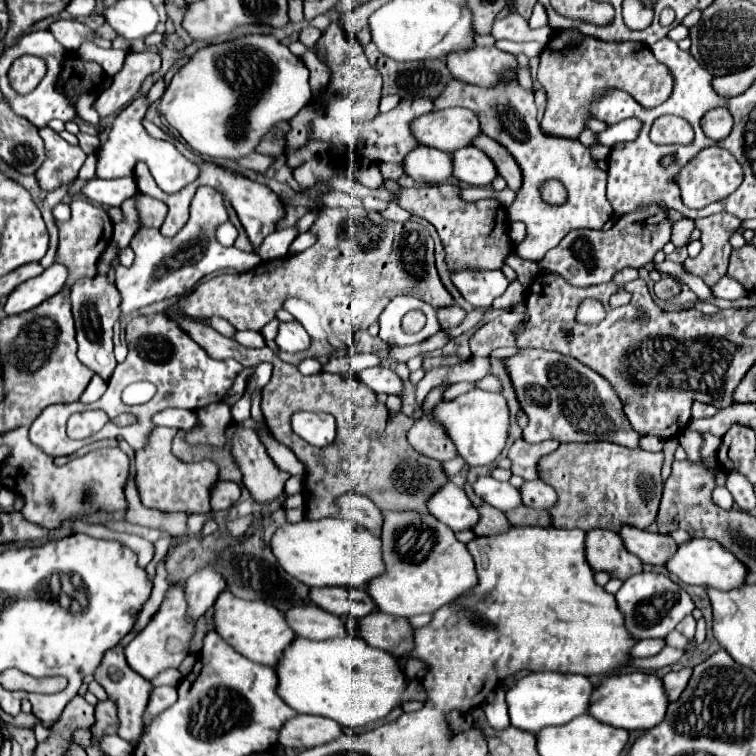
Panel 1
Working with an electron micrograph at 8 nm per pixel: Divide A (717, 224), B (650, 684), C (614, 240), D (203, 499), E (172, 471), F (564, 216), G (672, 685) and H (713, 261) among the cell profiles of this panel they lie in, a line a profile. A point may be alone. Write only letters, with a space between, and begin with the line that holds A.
A H
B
C
D E
F
G

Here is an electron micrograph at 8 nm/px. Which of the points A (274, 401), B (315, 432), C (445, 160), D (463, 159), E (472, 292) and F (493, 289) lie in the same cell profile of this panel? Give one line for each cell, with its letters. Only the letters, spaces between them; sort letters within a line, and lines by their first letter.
A
B
C
D
E F

